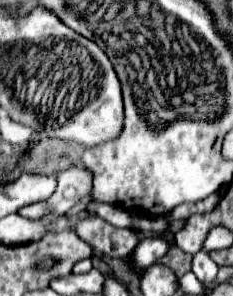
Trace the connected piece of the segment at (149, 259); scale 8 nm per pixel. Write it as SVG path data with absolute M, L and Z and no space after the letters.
M139 238L139 244L131 252L131 264L135 264L135 268L139 270L145 270L162 258L169 249L169 244L161 238Z

